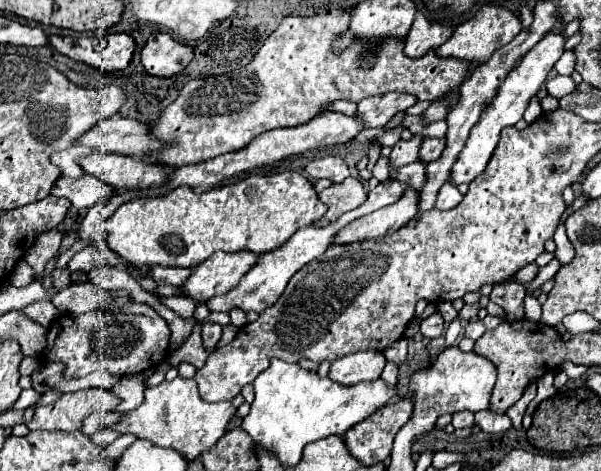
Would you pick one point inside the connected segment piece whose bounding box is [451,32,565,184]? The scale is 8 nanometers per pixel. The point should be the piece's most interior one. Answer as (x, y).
(521, 84)

